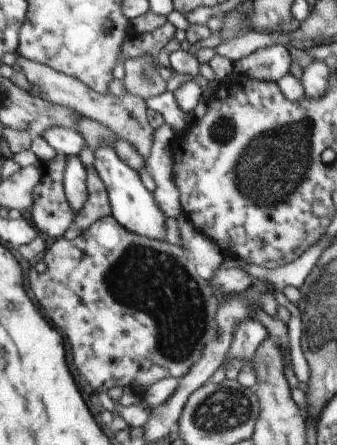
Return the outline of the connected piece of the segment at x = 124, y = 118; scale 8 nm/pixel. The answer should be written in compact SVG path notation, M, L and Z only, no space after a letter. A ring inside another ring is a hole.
M17 55L17 65L20 66L22 72L26 75L28 82L32 85L32 94L51 103L62 105L76 111L83 117L88 117L92 121L102 123L104 127L108 127L118 138L128 139L144 155L144 159L150 157L152 153L152 145L154 145L154 129L148 121L148 105L147 101L142 97L132 94L106 96L102 98L102 93L97 93L74 77L65 75L64 73L55 71L48 65L26 59Z

